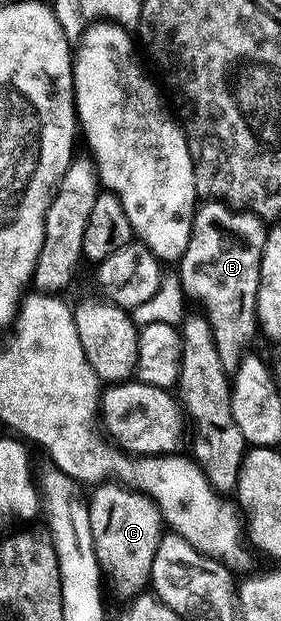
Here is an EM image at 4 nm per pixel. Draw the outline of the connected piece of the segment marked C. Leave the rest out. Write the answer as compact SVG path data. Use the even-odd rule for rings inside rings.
M100 483L87 498L90 511L90 531L96 540L96 558L100 564L101 574L112 580L112 589L120 597L135 599L149 588L154 567L154 555L158 555L158 543L166 532L164 518L160 516L160 508L144 493L127 488L119 483Z

